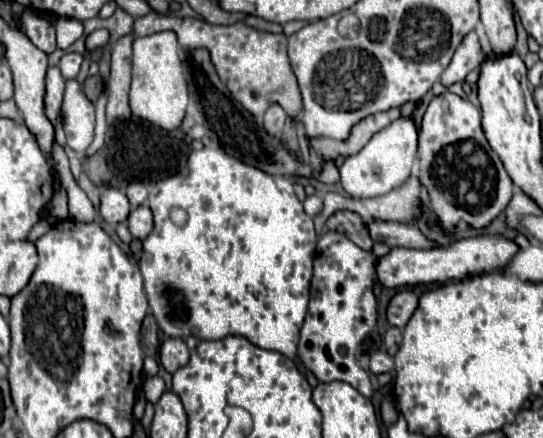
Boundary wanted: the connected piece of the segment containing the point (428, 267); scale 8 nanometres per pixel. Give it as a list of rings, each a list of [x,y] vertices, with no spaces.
[[[475,236],[457,240],[451,246],[439,246],[431,250],[411,250],[411,248],[391,248],[377,262],[377,278],[385,288],[409,286],[409,284],[431,284],[461,280],[469,274],[483,274],[489,270],[505,268],[507,262],[517,254],[517,244],[503,236]]]

